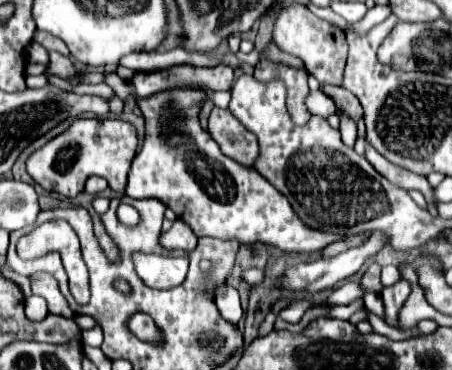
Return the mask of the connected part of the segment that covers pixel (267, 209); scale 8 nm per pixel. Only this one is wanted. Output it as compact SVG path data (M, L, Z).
M176 88L176 90L162 90L160 94L152 94L152 98L136 98L136 106L142 110L146 136L140 152L136 154L132 162L132 170L128 176L126 194L130 198L156 198L162 204L166 204L178 220L186 222L192 232L202 236L212 236L220 240L232 240L238 238L240 244L250 242L264 242L278 246L284 252L312 252L322 250L328 244L342 240L342 236L324 234L318 230L312 230L296 218L288 198L280 194L264 176L260 176L254 168L242 166L234 162L232 158L224 156L218 148L218 144L212 140L212 136L200 126L200 110L206 102L208 90L200 88Z

